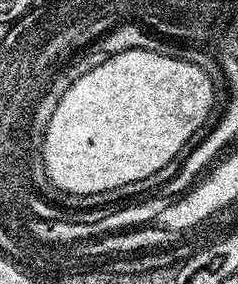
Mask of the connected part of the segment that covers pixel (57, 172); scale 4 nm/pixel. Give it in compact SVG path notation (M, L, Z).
M127 49L111 59L96 62L92 67L86 68L84 72L69 81L67 93L63 95L58 107L55 108L55 113L51 116L51 123L47 123L47 127L43 130L41 162L45 165L45 174L49 177L50 186L62 193L91 195L99 191L107 191L111 187L123 187L123 183L135 183L135 179L147 179L147 175L155 175L155 171L159 171L159 167L164 167L166 163L171 163L171 159L182 156L181 148L196 135L197 128L208 119L209 112L213 109L213 95L215 95L213 81L195 65L192 59L186 59L184 56L168 57L165 54L157 54L155 51Z

